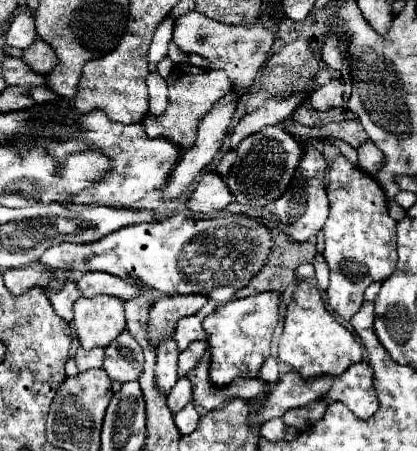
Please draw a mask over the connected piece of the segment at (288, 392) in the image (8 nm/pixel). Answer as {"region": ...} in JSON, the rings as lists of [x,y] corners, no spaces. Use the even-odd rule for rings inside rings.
{"region":[[[286,372],[280,380],[272,386],[272,394],[256,412],[258,426],[266,424],[268,420],[282,416],[292,408],[306,406],[314,400],[320,400],[330,390],[334,378],[332,376],[318,376],[314,380],[302,380],[298,372]]]}

